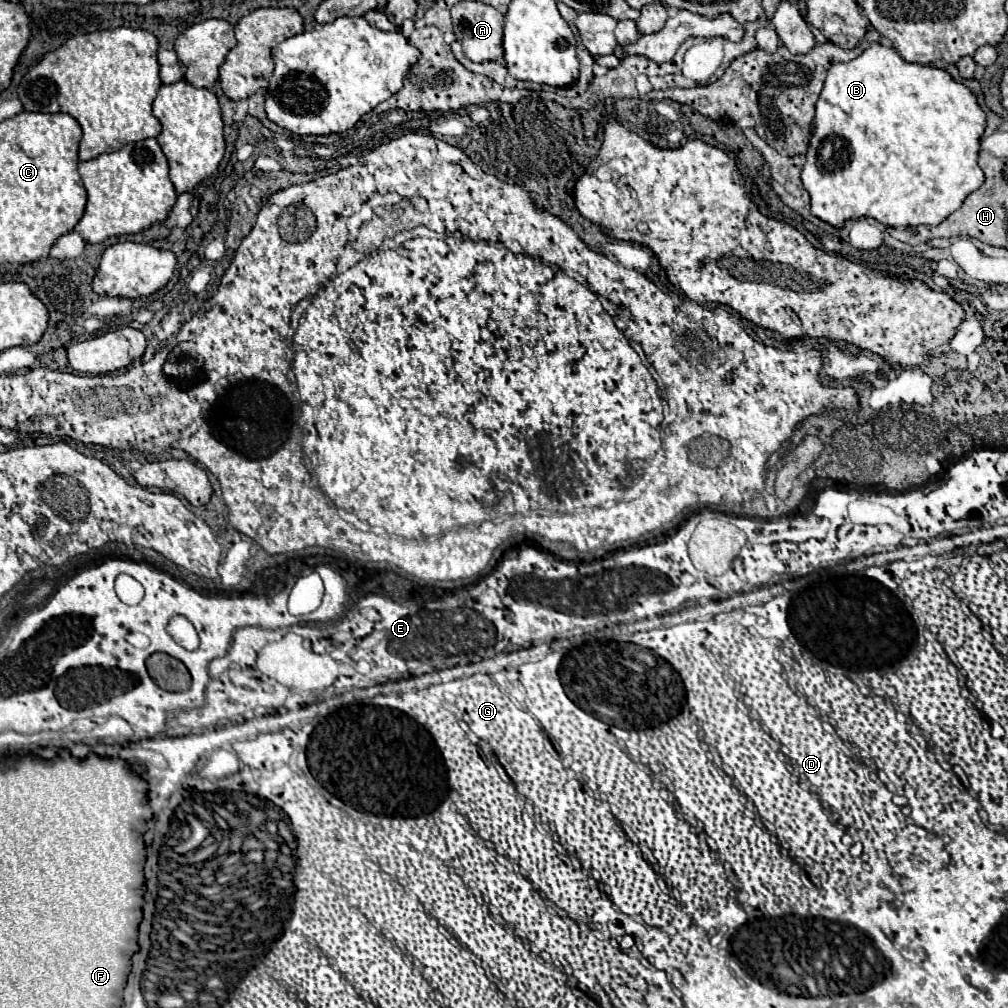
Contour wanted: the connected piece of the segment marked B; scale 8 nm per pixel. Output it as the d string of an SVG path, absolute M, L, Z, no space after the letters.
M879 43L869 45L857 59L849 63L835 63L827 71L827 79L823 85L823 91L815 103L815 119L813 119L813 135L807 149L807 161L801 171L801 181L807 193L811 195L811 215L819 217L825 223L831 223L835 229L841 229L845 221L859 219L859 217L871 217L887 227L913 227L913 225L939 225L943 219L947 219L953 211L957 211L965 197L973 191L977 191L983 185L983 171L977 165L977 153L979 153L979 139L985 129L985 113L977 105L975 95L959 81L953 81L951 75L943 69L929 67L929 65L917 65L907 63L899 57L899 53L891 47L883 47Z

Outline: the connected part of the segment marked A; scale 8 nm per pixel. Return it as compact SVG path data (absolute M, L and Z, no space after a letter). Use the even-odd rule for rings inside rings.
M461 1L451 9L453 31L473 63L503 57L503 15L485 3Z

